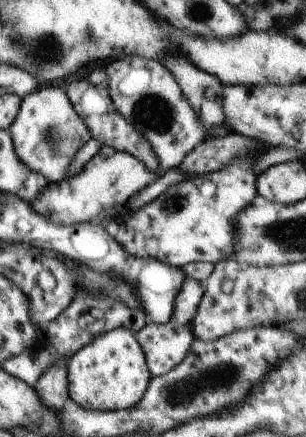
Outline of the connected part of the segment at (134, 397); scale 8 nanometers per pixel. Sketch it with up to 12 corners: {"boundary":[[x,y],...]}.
{"boundary":[[119,327],[67,363],[83,410],[135,406],[152,378],[136,334]]}

